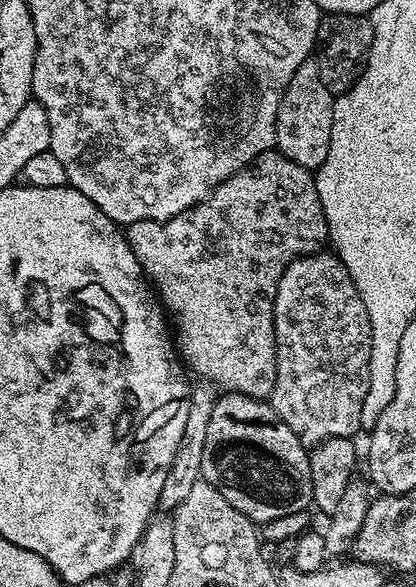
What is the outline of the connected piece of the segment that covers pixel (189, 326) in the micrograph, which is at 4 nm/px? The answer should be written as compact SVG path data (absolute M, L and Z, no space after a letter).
M279 149L262 153L247 167L234 173L226 181L222 181L209 193L202 203L195 203L190 209L178 213L173 219L163 221L134 221L127 224L126 234L130 249L134 249L134 257L142 265L145 275L148 276L165 312L170 316L171 326L174 328L174 342L177 352L186 364L187 370L193 376L207 381L213 387L224 393L249 395L255 399L267 400L274 389L276 380L276 318L274 317L274 301L278 281L284 270L299 259L301 255L313 255L329 242L328 222L326 213L322 209L322 201L318 197L316 176L307 171L302 165L294 165L290 157L286 157Z

